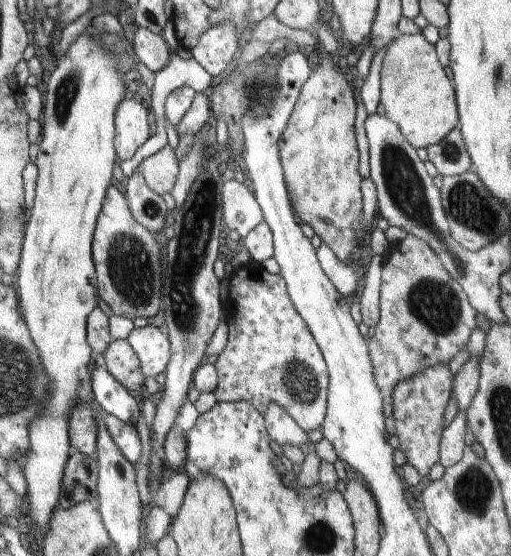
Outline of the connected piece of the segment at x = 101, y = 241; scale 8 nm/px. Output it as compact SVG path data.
M114 183L109 186L103 200L101 213L96 219L94 238L92 239L92 260L96 269L97 293L118 316L129 319L136 317L155 317L162 309L163 266L161 249L155 235L135 221L126 197L121 194L121 186Z

